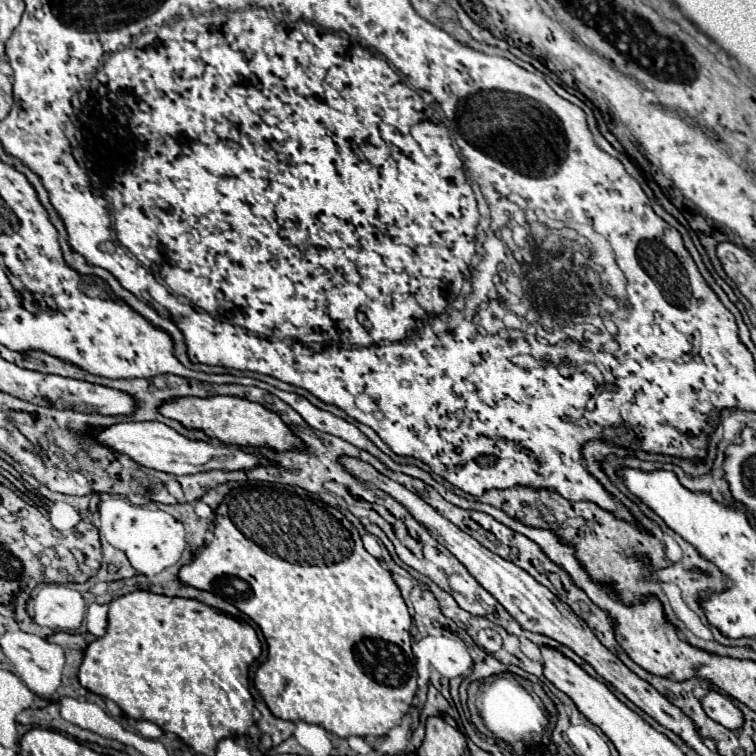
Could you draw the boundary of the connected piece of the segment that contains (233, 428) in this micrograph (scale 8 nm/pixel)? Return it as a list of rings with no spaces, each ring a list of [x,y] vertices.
[[[212,396],[212,398],[174,398],[160,406],[166,418],[174,418],[186,428],[202,428],[210,438],[218,438],[222,444],[236,446],[270,446],[274,450],[302,448],[302,442],[288,430],[282,418],[260,404],[248,402],[234,396]]]

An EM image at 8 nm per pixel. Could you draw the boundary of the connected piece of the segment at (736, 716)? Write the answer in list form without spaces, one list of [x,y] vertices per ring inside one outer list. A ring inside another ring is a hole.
[[[710,690],[702,698],[702,708],[714,722],[722,724],[728,730],[740,730],[744,724],[744,714],[740,712],[740,708],[736,708],[734,702],[720,692]]]

